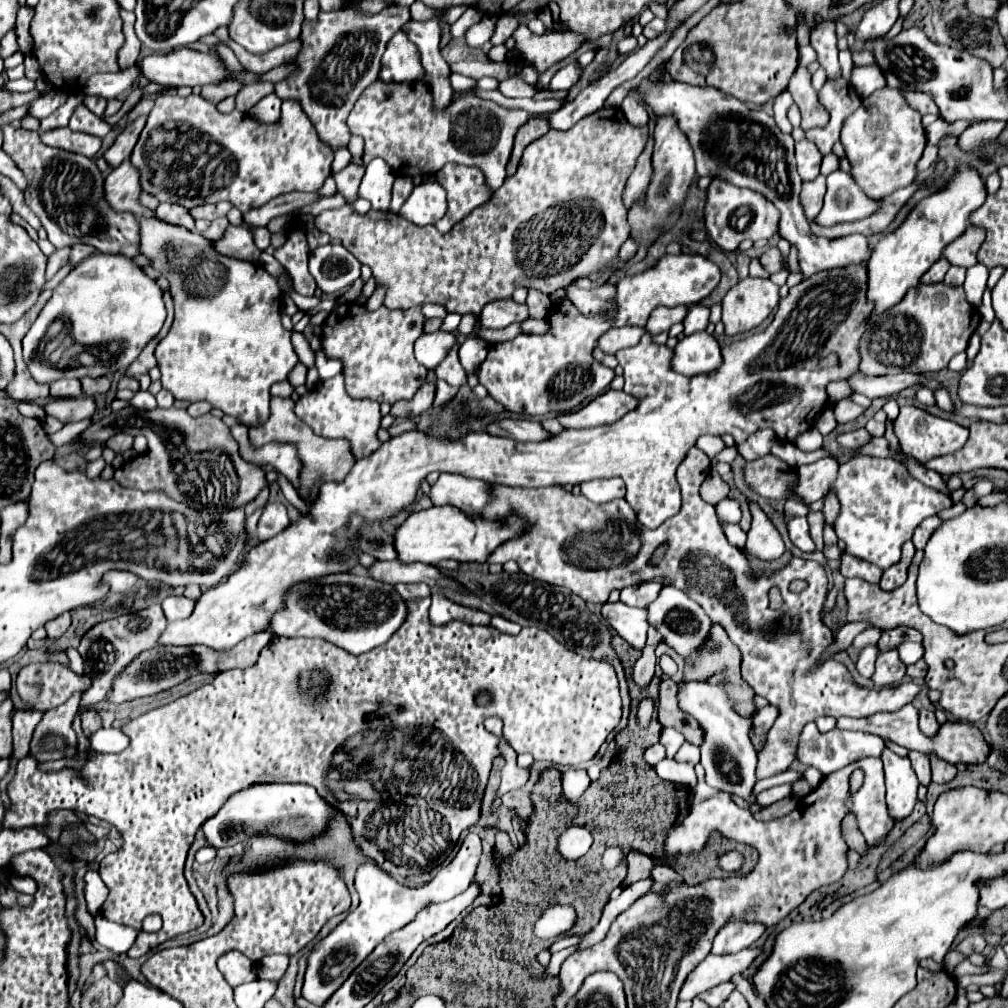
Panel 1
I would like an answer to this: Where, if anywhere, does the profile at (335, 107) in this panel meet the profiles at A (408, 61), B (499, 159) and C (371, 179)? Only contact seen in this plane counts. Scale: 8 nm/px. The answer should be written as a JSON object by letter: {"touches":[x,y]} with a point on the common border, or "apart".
{"A":{"touches":[384,52]},"B":{"touches":[353,107]},"C":"apart"}

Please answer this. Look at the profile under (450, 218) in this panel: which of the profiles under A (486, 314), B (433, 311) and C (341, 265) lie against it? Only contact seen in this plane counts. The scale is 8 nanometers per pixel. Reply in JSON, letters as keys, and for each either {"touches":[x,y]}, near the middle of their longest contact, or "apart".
{"A":"apart","B":"apart","C":"apart"}

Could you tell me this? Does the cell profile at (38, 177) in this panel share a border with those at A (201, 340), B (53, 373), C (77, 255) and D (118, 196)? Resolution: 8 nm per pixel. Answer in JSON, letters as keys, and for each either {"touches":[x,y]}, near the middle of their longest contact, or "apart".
{"A":{"touches":[138,233]},"B":{"touches":[116,253]},"C":{"touches":[85,243]},"D":{"touches":[109,205]}}

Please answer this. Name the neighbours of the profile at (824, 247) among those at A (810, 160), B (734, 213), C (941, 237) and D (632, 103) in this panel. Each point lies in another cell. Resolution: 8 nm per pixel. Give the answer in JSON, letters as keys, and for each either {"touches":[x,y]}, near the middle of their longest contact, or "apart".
{"A":{"touches":[796,164]},"B":{"touches":[758,193]},"C":{"touches":[869,257]},"D":{"touches":[639,99]}}

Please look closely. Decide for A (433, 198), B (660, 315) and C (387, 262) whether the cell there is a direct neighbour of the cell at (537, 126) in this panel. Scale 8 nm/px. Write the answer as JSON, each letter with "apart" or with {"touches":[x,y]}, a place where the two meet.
{"A":"apart","B":"apart","C":{"touches":[523,151]}}

